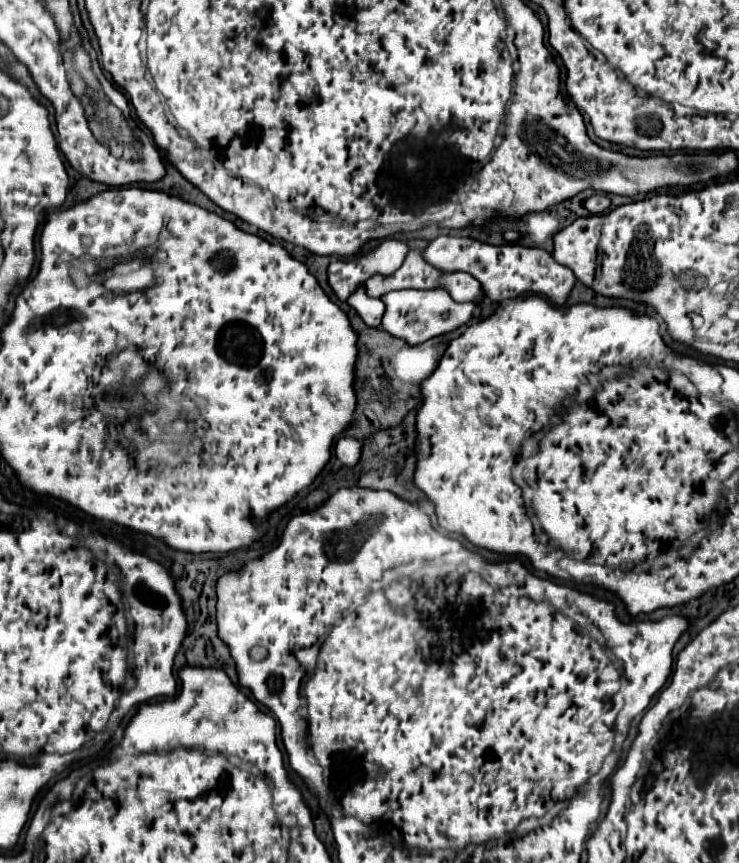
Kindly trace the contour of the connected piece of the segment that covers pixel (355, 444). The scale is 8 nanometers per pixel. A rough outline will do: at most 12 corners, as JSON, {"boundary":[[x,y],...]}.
{"boundary":[[352,437],[336,441],[336,457],[354,467],[362,455],[362,443]]}

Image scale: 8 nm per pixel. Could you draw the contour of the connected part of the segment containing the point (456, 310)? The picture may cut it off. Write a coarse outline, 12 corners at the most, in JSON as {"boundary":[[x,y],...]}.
{"boundary":[[444,289],[384,295],[382,329],[408,345],[466,325]]}

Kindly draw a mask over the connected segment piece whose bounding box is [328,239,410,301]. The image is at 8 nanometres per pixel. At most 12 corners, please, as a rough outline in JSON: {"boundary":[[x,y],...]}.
{"boundary":[[384,239],[366,255],[332,261],[328,281],[340,301],[372,275],[404,263],[408,243]]}

